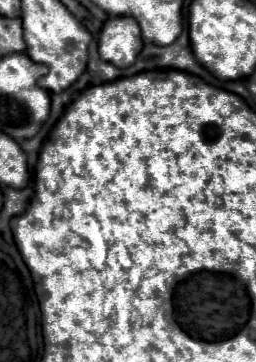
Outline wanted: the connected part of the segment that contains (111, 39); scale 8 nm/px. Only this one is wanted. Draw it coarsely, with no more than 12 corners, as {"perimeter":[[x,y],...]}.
{"perimeter":[[112,16],[100,32],[100,56],[128,68],[144,40],[130,16]]}

